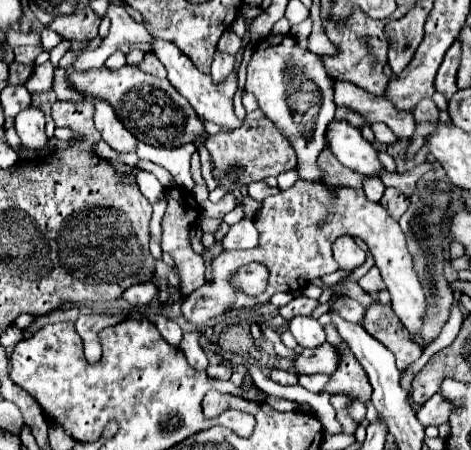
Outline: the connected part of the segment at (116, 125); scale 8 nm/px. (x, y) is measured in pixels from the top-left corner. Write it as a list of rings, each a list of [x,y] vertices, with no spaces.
[[[94,99],[94,125],[100,131],[102,139],[116,151],[116,153],[134,153],[136,151],[136,137],[118,121],[114,109],[104,99]]]

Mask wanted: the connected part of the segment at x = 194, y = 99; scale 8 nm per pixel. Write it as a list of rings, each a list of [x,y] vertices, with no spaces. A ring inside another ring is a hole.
[[[154,41],[152,51],[156,53],[156,57],[168,69],[168,81],[176,87],[178,93],[182,93],[190,101],[190,105],[196,109],[200,119],[212,121],[212,123],[216,123],[216,125],[220,125],[228,131],[242,127],[242,119],[238,119],[236,113],[234,113],[234,93],[238,91],[238,69],[234,69],[222,83],[214,83],[210,79],[210,75],[200,73],[194,67],[194,63],[176,45],[172,45],[168,41]]]

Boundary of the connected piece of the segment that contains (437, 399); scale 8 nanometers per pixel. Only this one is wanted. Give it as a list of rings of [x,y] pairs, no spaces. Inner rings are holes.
[[[440,391],[434,393],[418,411],[418,421],[428,427],[428,425],[442,425],[442,423],[448,423],[448,417],[450,413],[454,411],[454,405],[450,399],[446,399]]]

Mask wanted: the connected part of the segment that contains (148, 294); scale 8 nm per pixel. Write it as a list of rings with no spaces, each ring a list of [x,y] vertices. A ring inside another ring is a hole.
[[[151,282],[133,285],[122,295],[122,299],[126,299],[126,301],[132,303],[132,305],[148,303],[150,299],[154,299],[154,297],[152,297]]]

